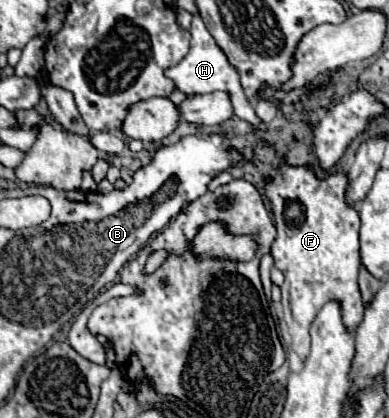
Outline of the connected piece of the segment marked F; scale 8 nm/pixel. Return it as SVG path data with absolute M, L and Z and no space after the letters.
M281 164L277 168L277 176L267 182L267 196L273 204L275 214L275 228L277 238L271 246L271 256L275 258L275 266L283 272L285 282L281 284L283 294L283 314L285 322L291 334L291 348L297 352L301 360L309 354L309 326L315 320L317 312L327 302L339 302L341 306L341 318L347 326L347 332L355 332L359 322L363 320L363 302L357 286L357 276L361 268L359 258L359 214L355 208L351 208L345 202L345 190L347 190L347 176L341 172L329 174L325 180L317 180L317 176L311 172L311 168L295 168Z

